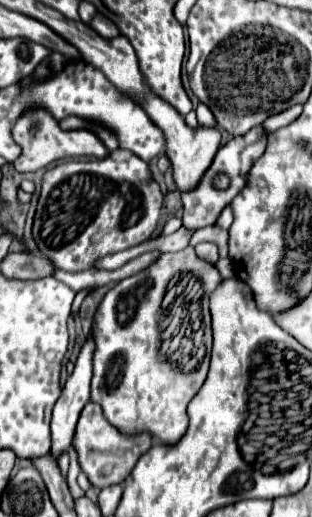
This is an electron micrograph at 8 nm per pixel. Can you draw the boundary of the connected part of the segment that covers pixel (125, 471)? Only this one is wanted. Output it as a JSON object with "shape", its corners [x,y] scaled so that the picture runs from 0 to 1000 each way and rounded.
{"shape":[[[282,778],[250,809],[244,836],[237,836],[237,870],[250,878],[250,897],[263,913],[282,921],[288,936],[308,944],[346,944],[359,936],[391,936],[365,928],[404,928],[404,921],[423,913],[436,890],[468,878],[487,863],[481,839],[449,839],[442,847],[410,847],[385,839],[327,801],[327,789],[301,778]]]}

